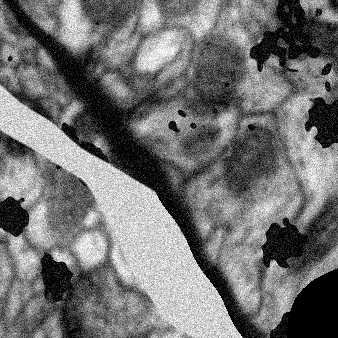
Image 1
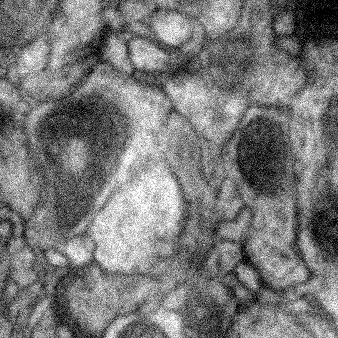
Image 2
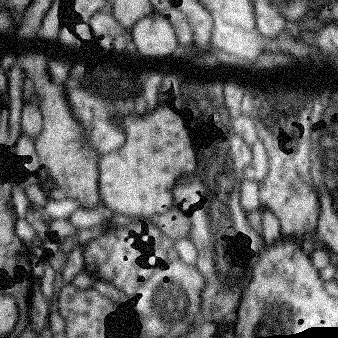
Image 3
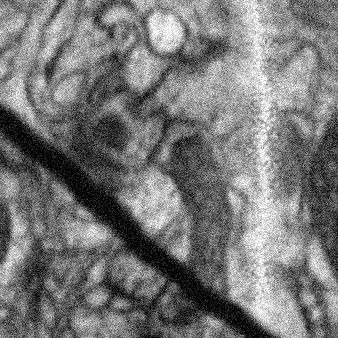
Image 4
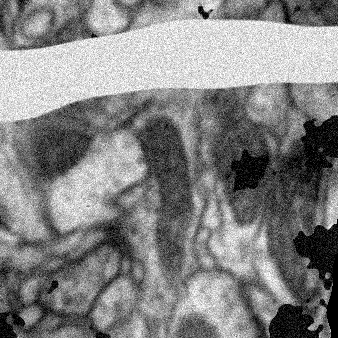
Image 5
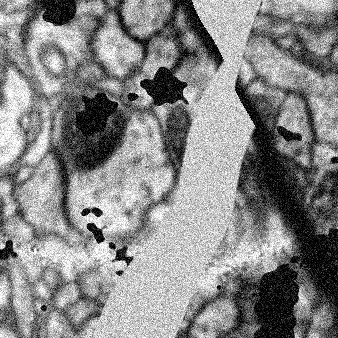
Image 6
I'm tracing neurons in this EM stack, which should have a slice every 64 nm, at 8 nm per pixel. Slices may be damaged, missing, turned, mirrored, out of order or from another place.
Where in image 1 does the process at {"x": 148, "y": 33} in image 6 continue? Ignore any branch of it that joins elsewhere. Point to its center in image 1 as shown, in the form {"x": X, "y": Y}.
{"x": 159, "y": 50}

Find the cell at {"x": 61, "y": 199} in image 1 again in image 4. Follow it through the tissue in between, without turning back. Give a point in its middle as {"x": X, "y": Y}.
{"x": 114, "y": 130}

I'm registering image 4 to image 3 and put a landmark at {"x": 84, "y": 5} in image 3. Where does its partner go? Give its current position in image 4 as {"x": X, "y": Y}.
{"x": 93, "y": 3}

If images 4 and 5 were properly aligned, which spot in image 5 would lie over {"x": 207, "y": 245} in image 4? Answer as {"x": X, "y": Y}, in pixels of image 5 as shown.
{"x": 170, "y": 227}

